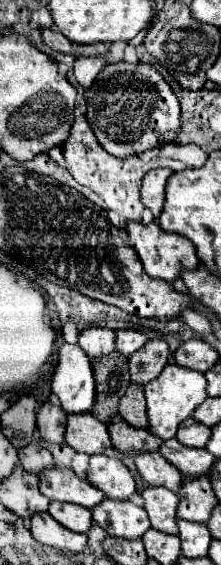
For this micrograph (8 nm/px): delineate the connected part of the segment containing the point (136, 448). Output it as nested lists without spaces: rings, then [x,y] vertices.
[[[114,417],[108,425],[112,445],[124,455],[140,455],[140,451],[158,451],[162,439],[154,439],[150,431],[134,429],[122,421],[122,417]]]

